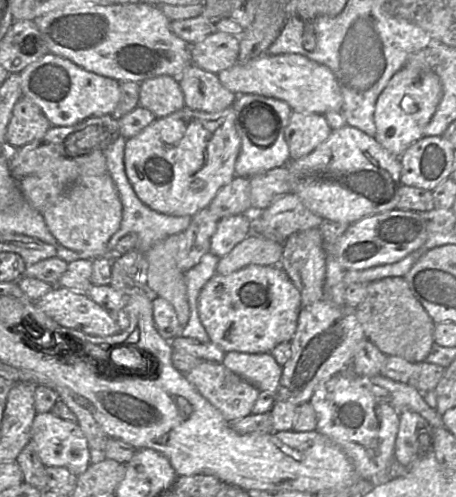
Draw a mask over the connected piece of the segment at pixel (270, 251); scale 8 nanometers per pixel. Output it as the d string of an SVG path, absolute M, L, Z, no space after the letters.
M251 233L219 260L216 271L229 275L249 265L275 266L281 261L283 245L257 233Z

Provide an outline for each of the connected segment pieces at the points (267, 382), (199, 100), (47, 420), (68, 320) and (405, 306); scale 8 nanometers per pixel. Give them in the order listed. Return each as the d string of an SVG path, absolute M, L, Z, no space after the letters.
M228 352L222 363L260 391L276 392L279 387L283 366L270 353Z
M194 64L187 66L179 77L174 78L180 83L185 105L192 110L207 113L221 112L231 107L238 96L221 84L217 74L203 70Z
M51 411L37 413L32 423L30 442L34 444L39 459L46 467L66 467L78 476L92 463L88 441L79 424L59 418Z
M55 286L36 302L44 313L63 327L99 337L111 336L121 332L115 314L94 302L87 294Z
M385 277L367 284L367 296L356 308L366 338L386 356L398 356L412 363L425 362L434 343L435 323L401 277Z

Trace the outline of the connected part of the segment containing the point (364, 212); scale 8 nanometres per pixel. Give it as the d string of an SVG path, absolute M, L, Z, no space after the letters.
M345 125L339 129L333 129L330 135L328 136L328 138L324 142L319 144L311 153L309 153L308 155L302 158L290 160L285 166L287 167L291 175L292 193L296 194L300 198L301 202L308 210L320 216L324 220L341 222L341 223L346 223L350 225L361 220L362 218L397 209L398 188L401 185L400 156L393 155L384 147L382 147L374 139L374 137L371 137L363 133L362 131L360 131L355 127Z

